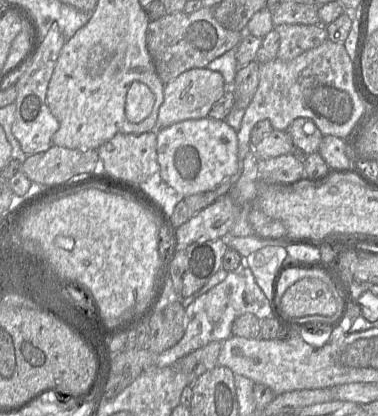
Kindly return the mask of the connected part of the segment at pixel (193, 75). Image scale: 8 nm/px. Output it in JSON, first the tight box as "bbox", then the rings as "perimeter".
{"bbox":[152,68,224,131],"perimeter":[[[193,68],[165,84],[164,101],[160,106],[158,119],[152,131],[160,131],[175,123],[188,119],[207,117],[213,104],[224,94],[224,77],[208,68]]]}

